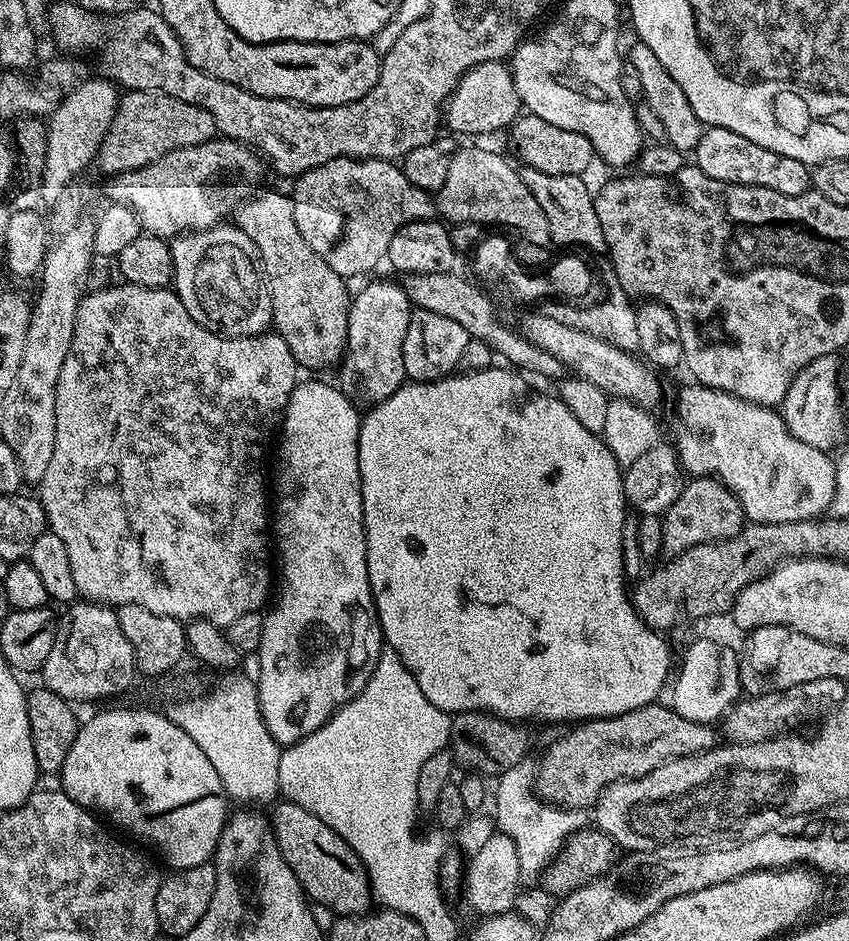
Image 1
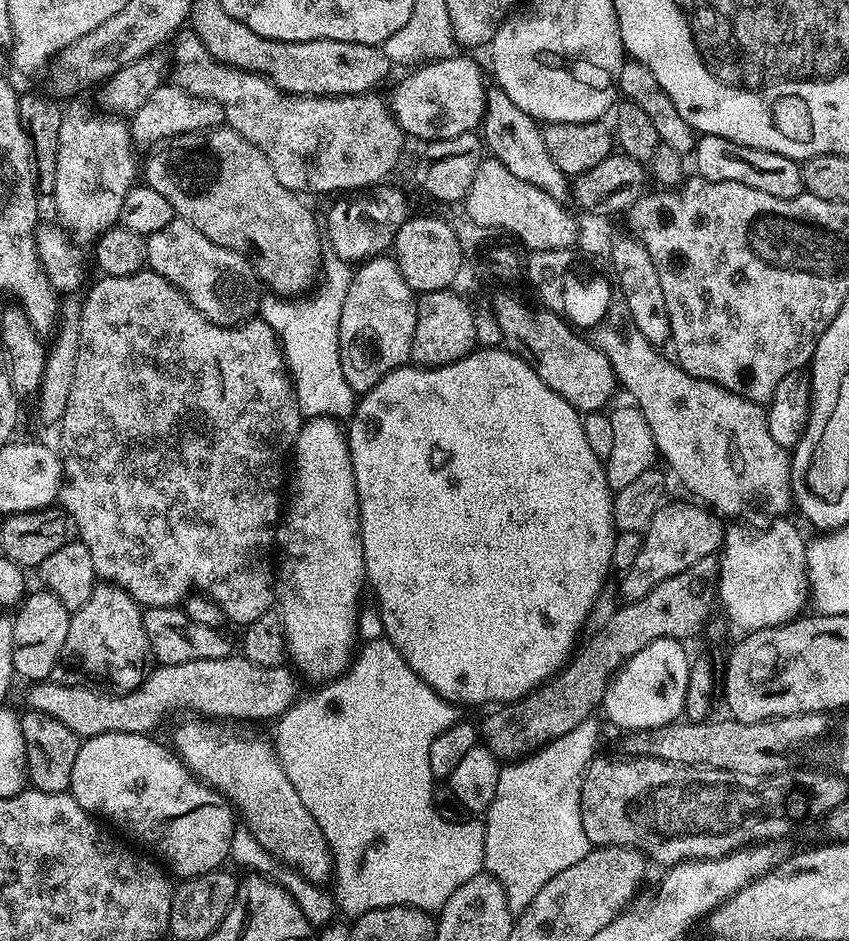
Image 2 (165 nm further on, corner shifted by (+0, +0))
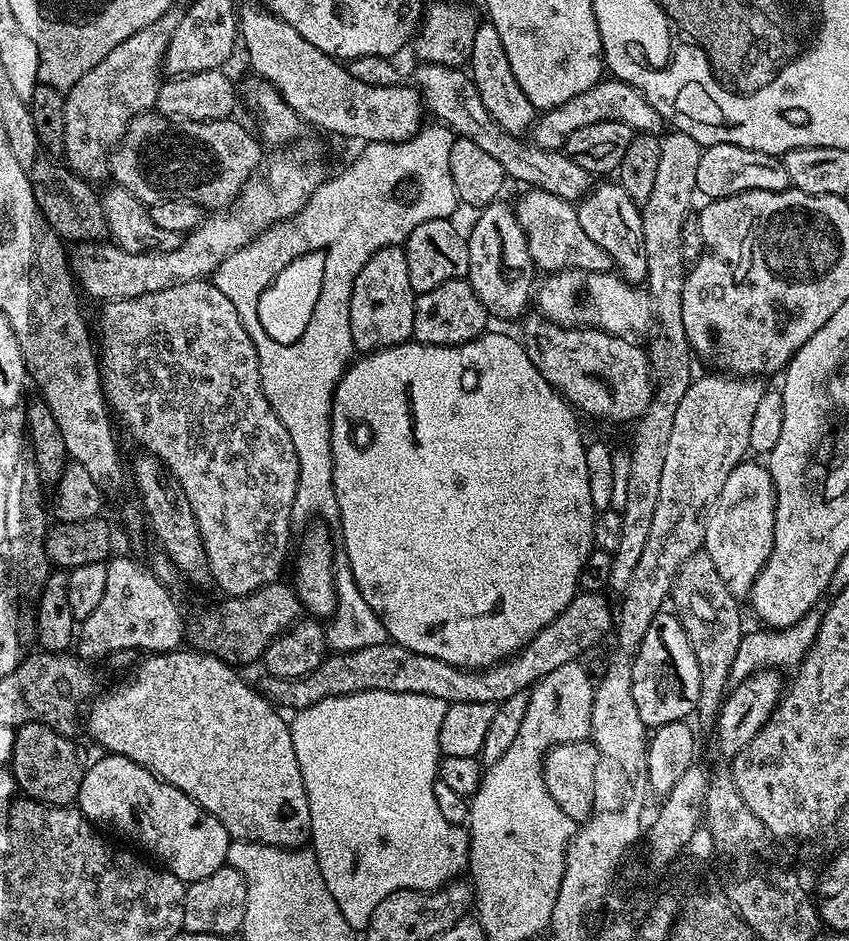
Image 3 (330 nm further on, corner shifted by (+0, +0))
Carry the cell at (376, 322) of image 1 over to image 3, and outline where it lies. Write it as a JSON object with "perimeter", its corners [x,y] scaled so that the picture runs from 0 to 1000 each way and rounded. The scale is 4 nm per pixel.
{"perimeter":[[[475,262],[451,264],[437,272],[431,283],[422,287],[422,295],[417,295],[417,308],[412,312],[412,355],[418,373],[432,376],[482,365],[488,351],[491,313],[483,304],[483,291],[478,291]]]}

